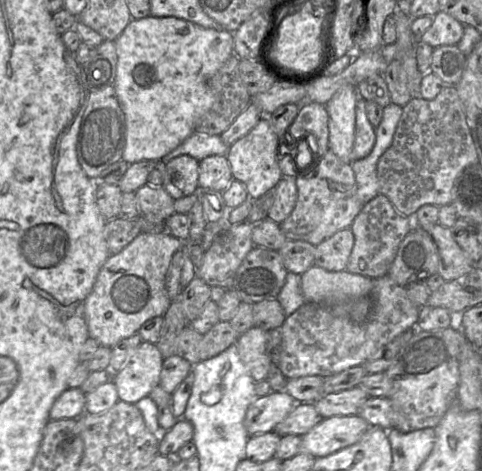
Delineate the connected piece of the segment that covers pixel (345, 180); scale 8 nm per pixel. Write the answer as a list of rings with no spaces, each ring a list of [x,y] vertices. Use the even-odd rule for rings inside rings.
[[[330,149],[311,172],[296,178],[297,201],[291,214],[280,223],[287,240],[306,241],[314,246],[339,230],[349,228],[365,204],[358,199],[351,164],[342,162]]]

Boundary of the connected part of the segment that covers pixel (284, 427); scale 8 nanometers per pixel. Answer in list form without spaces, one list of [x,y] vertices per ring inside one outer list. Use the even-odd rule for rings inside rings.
[[[299,403],[272,432],[281,437],[285,435],[303,436],[322,419],[313,403]]]

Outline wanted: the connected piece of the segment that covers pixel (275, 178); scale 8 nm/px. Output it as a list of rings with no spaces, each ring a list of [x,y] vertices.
[[[262,116],[249,133],[235,141],[228,149],[226,157],[231,166],[233,179],[245,185],[252,200],[257,200],[274,189],[283,178],[277,161],[279,143],[280,137],[274,132],[267,116]]]

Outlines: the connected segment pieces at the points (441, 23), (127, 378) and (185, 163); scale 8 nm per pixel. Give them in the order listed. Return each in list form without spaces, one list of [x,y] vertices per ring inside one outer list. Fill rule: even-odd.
[[[438,11],[433,17],[430,28],[417,42],[429,44],[433,48],[445,45],[457,45],[464,33],[464,25],[444,11]]]
[[[142,342],[120,371],[113,374],[119,400],[135,404],[159,385],[164,358],[156,344]]]
[[[184,154],[166,164],[163,187],[173,199],[194,194],[199,188],[199,161]]]

